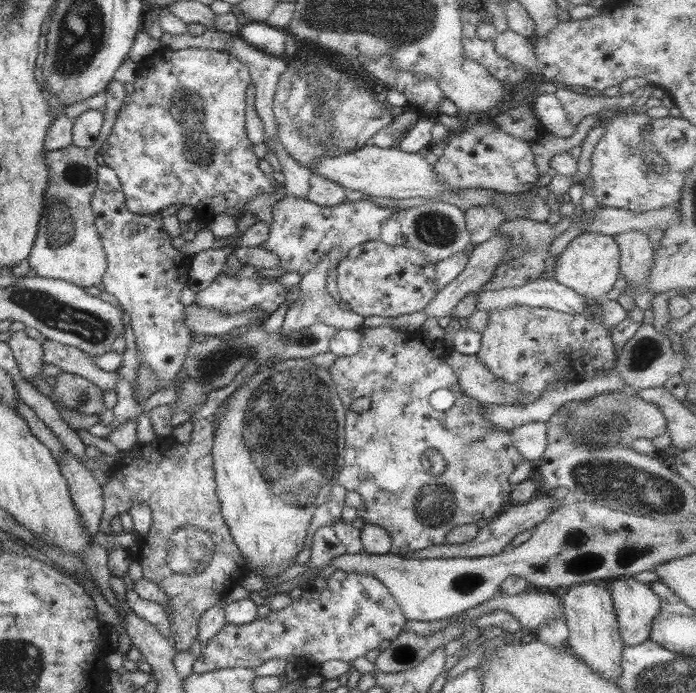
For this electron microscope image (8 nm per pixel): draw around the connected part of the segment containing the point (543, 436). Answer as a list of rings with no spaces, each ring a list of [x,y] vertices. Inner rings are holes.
[[[534,421],[513,428],[512,442],[526,461],[536,464],[542,458],[548,444],[547,423]]]

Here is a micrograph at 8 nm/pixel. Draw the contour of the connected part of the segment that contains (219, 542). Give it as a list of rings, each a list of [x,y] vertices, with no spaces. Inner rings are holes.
[[[212,418],[200,419],[200,421],[193,423],[193,431],[190,442],[188,443],[182,444],[176,441],[172,434],[166,436],[156,435],[156,437],[154,437],[152,441],[148,441],[148,443],[142,444],[137,442],[136,445],[129,450],[120,451],[116,456],[116,466],[108,475],[108,483],[104,485],[102,494],[104,509],[100,520],[99,531],[104,532],[106,535],[113,532],[110,524],[114,516],[124,515],[124,512],[128,513],[133,504],[138,502],[140,502],[140,504],[146,504],[146,506],[149,506],[152,511],[153,520],[149,533],[144,536],[142,540],[139,540],[139,542],[141,542],[141,548],[138,561],[143,570],[143,577],[154,582],[154,584],[158,585],[160,589],[168,595],[168,604],[164,605],[164,609],[166,609],[166,615],[170,617],[170,623],[172,623],[172,626],[170,626],[170,629],[172,629],[171,640],[174,643],[174,649],[176,649],[176,652],[187,651],[192,648],[192,646],[195,646],[195,642],[197,642],[198,638],[199,621],[202,614],[209,608],[212,608],[215,604],[218,604],[222,598],[225,598],[232,589],[241,583],[242,578],[249,574],[248,565],[246,565],[246,557],[242,556],[240,549],[238,549],[238,545],[234,543],[234,537],[230,534],[229,527],[224,521],[221,513],[221,504],[216,494],[216,472],[214,470],[214,456],[212,456],[212,447],[214,444],[213,423]],[[114,473],[120,474],[122,481],[116,479]]]

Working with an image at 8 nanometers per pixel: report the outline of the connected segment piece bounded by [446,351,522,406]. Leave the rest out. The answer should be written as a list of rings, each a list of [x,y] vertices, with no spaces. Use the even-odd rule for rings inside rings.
[[[450,351],[446,362],[456,372],[463,394],[478,400],[482,405],[512,405],[514,401],[522,401],[521,393],[498,381],[480,362],[477,354],[465,355]]]

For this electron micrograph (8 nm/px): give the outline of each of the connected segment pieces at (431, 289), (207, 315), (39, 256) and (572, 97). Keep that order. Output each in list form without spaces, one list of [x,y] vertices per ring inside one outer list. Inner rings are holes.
[[[372,240],[352,248],[335,269],[338,271],[338,291],[344,303],[350,305],[355,314],[370,317],[396,318],[405,314],[423,312],[437,294],[436,265],[430,264],[425,255],[414,248],[392,246]]]
[[[192,304],[184,308],[183,324],[193,334],[206,334],[212,336],[223,336],[228,332],[254,325],[270,315],[262,308],[252,308],[239,314],[227,316],[218,310],[209,310],[198,304]]]
[[[73,144],[47,151],[48,188],[44,192],[44,212],[38,222],[36,241],[28,258],[38,277],[64,280],[78,287],[96,287],[106,273],[108,262],[98,233],[91,200],[97,185],[96,146],[80,148]]]
[[[558,88],[555,95],[561,102],[567,118],[574,126],[577,126],[585,116],[600,110],[609,110],[609,114],[621,109],[628,111],[632,104],[636,104],[637,100],[632,97],[632,93],[626,94],[626,96],[606,97],[600,95],[599,97],[591,97],[576,93],[568,88]]]

